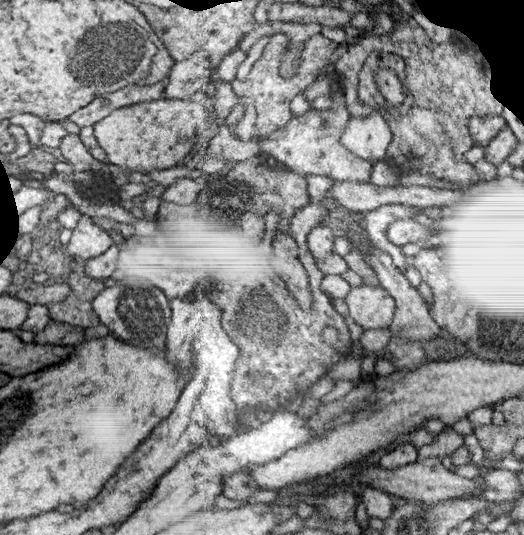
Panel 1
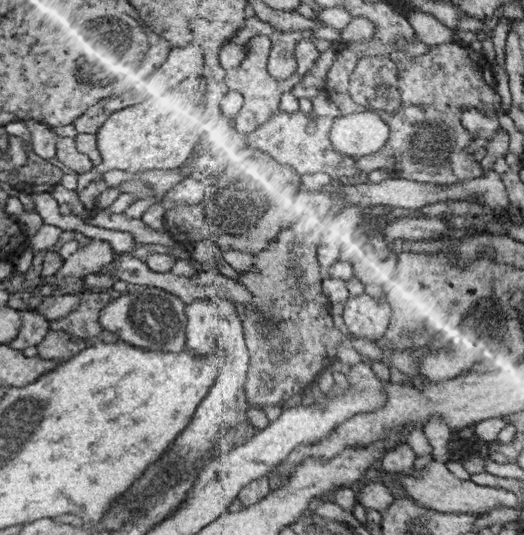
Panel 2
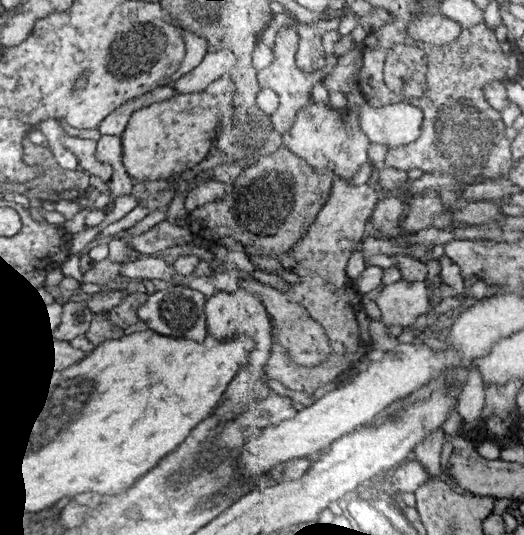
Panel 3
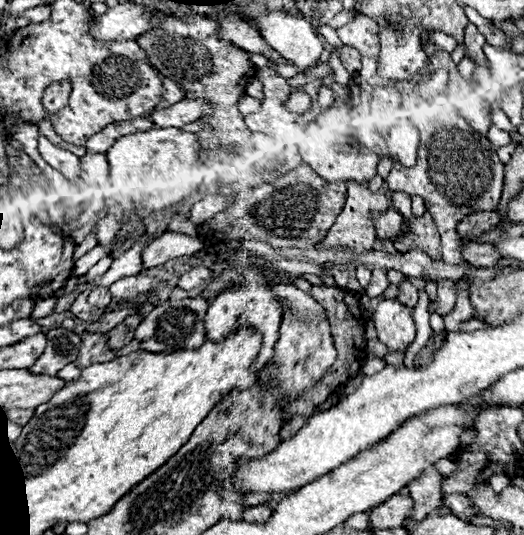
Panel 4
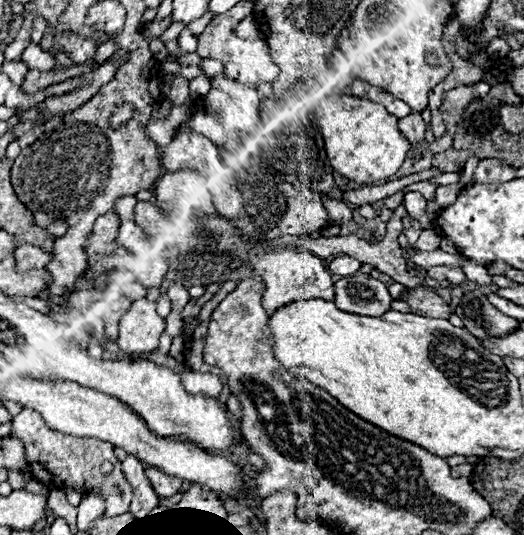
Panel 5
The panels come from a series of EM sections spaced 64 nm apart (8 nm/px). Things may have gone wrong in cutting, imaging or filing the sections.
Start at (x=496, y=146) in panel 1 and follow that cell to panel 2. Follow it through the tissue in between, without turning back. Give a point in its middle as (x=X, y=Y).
(x=498, y=145)

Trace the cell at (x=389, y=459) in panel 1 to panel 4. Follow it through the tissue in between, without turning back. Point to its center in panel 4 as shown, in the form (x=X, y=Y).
(x=426, y=489)

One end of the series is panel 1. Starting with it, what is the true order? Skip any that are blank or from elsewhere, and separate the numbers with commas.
1, 2, 3, 4, 5

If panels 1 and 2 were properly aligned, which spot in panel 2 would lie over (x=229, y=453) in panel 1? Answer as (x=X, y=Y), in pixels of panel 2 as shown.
(x=244, y=456)

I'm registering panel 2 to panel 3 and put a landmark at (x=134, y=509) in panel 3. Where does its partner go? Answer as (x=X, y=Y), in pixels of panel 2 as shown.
(x=96, y=530)

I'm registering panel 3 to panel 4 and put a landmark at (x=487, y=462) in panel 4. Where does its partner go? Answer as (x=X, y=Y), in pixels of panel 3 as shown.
(x=483, y=434)

